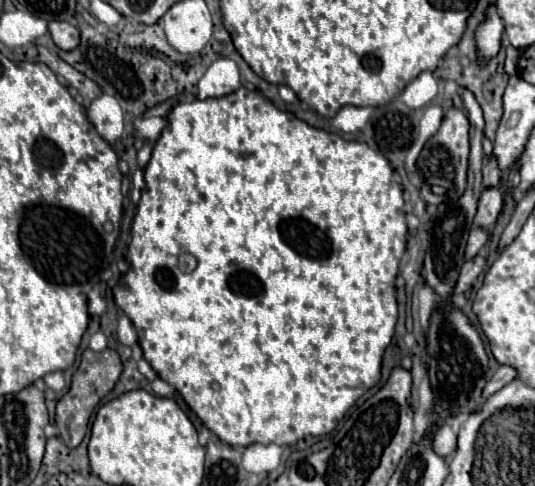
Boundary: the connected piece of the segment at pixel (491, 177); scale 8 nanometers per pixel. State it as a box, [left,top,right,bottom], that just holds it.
[483,157,501,187]

